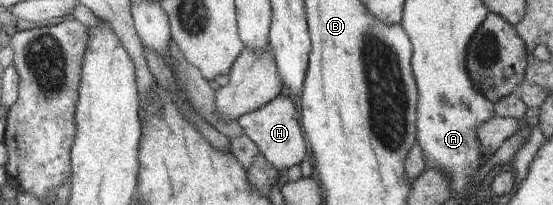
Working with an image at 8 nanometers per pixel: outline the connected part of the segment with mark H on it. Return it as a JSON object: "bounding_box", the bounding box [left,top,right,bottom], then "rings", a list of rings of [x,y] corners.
{"bounding_box":[237,93,309,171],"rings":[[[282,93],[279,94],[267,105],[238,117],[237,123],[239,123],[239,125],[243,128],[244,134],[247,135],[251,141],[255,142],[255,145],[257,145],[259,151],[263,154],[263,157],[265,157],[265,159],[277,171],[301,165],[303,159],[305,159],[305,156],[309,154],[308,145],[300,124],[299,111],[295,108],[295,105],[293,104],[291,98],[289,98],[289,95],[286,96]]]}

